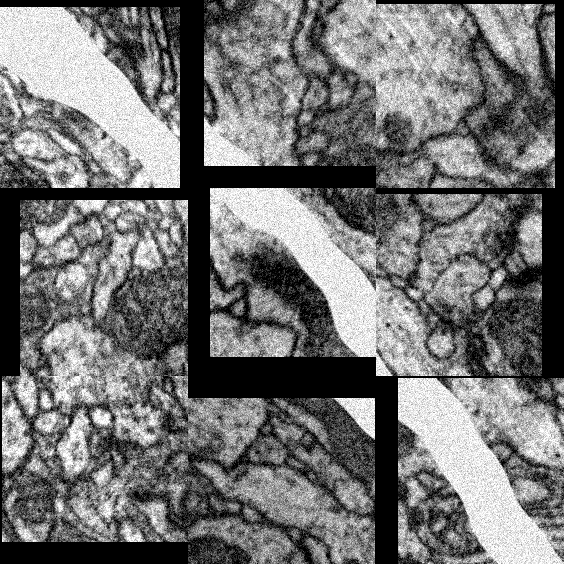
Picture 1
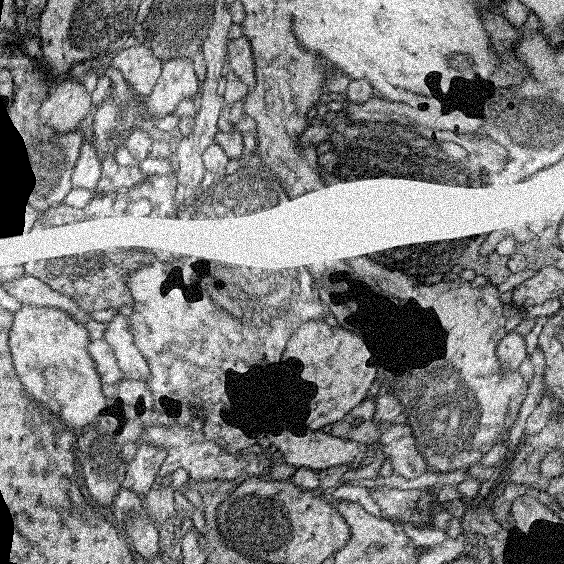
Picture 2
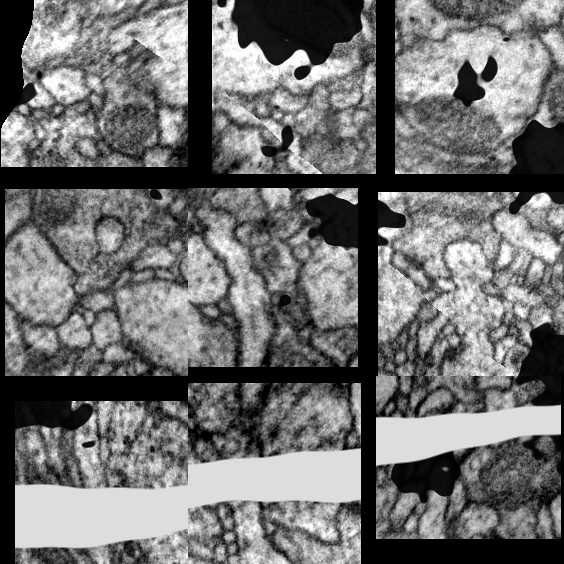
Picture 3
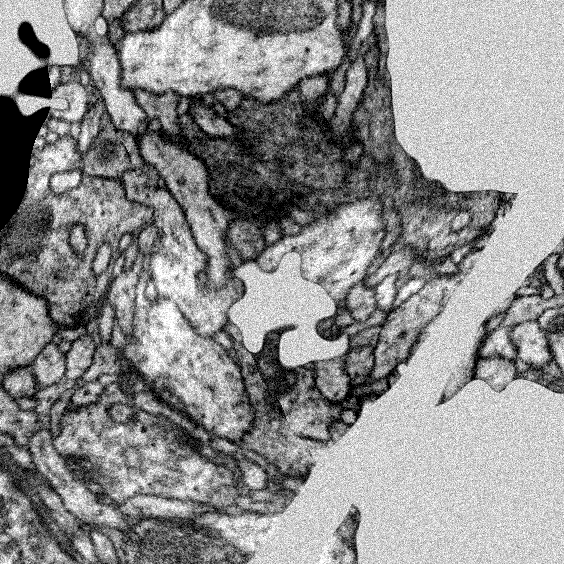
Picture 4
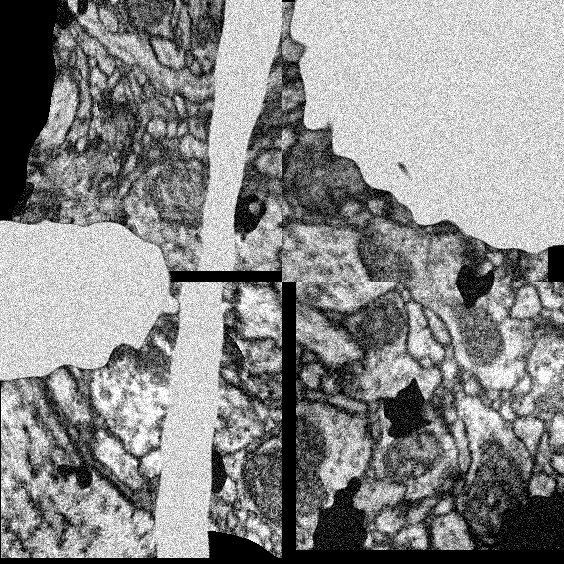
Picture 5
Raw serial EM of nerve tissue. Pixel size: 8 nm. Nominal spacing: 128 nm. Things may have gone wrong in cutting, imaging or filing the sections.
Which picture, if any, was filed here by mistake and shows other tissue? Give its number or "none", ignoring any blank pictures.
none

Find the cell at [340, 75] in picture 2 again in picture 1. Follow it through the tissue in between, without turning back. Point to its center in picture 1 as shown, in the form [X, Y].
[309, 57]

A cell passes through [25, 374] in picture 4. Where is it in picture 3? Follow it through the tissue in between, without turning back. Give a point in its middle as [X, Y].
[45, 342]

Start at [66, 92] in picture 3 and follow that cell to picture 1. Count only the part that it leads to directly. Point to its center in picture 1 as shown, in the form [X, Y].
[35, 144]

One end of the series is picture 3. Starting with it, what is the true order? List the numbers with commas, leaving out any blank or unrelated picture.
3, 4, 5, 2, 1

